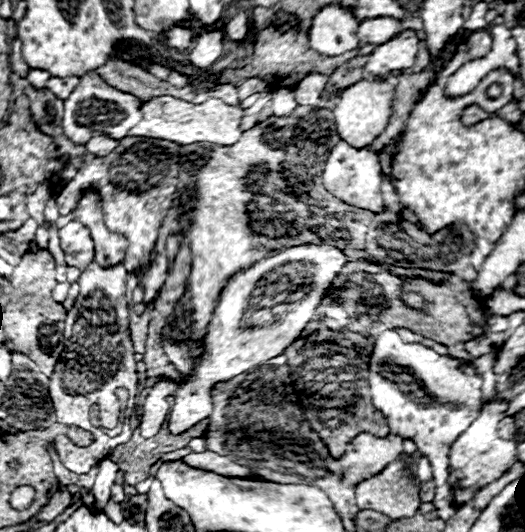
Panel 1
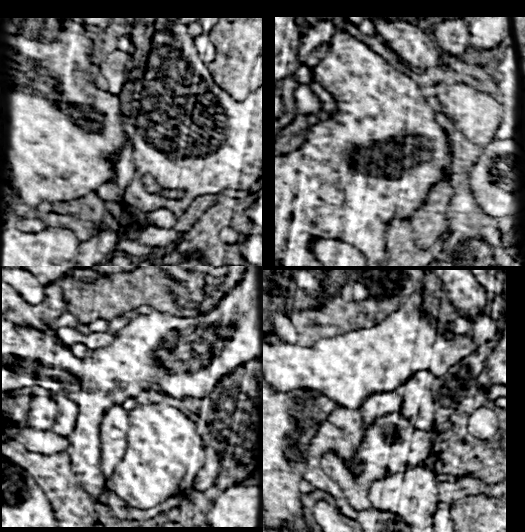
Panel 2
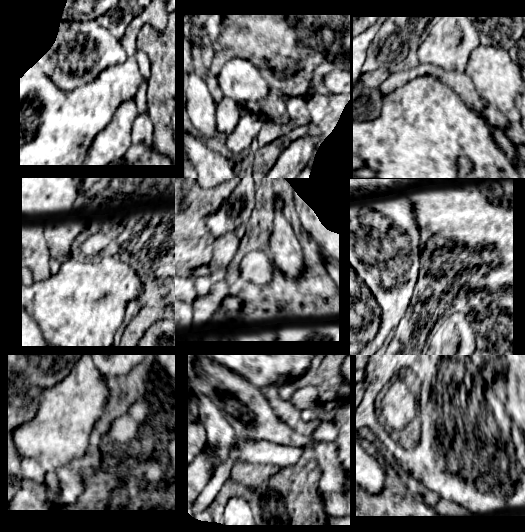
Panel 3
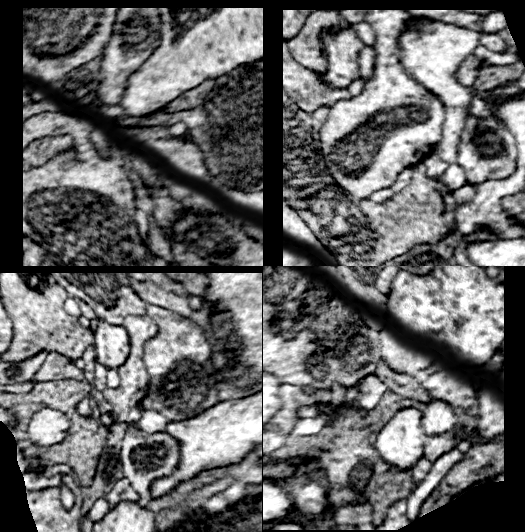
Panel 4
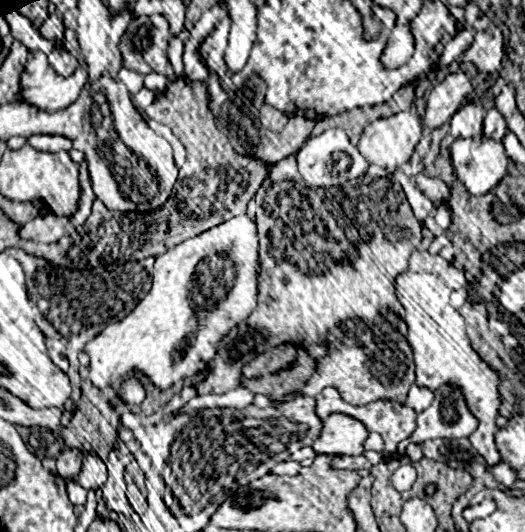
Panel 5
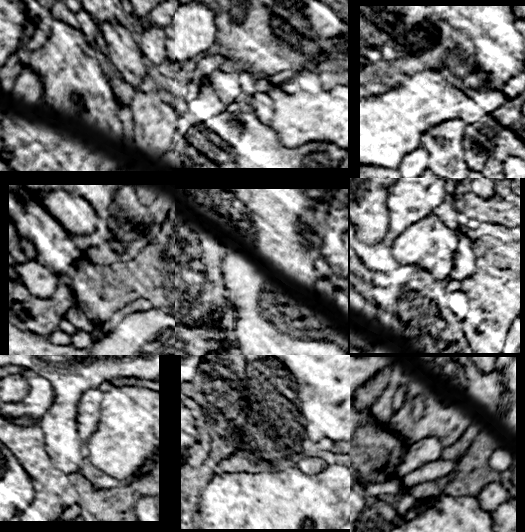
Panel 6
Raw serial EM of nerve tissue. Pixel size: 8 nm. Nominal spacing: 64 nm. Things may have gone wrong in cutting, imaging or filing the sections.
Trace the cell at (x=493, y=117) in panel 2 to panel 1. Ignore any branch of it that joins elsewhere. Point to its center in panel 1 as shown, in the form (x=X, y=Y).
(x=361, y=113)

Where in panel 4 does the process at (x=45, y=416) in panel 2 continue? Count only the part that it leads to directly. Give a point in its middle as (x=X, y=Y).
(x=467, y=70)

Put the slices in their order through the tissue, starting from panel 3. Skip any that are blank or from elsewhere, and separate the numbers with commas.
3, 1, 4, 5, 6, 2

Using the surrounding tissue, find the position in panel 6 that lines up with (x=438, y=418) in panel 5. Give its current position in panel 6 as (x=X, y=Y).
(x=444, y=150)

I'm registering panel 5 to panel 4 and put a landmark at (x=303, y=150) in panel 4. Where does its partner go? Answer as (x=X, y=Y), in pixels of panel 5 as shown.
(x=122, y=223)

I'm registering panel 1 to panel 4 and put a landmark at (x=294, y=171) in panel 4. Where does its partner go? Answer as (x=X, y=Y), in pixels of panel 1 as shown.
(x=323, y=358)

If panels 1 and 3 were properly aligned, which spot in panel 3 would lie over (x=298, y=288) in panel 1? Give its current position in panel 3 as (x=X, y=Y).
(x=379, y=256)

